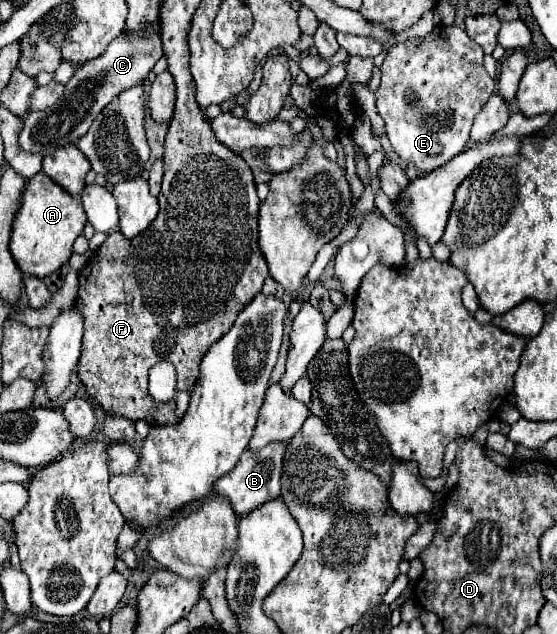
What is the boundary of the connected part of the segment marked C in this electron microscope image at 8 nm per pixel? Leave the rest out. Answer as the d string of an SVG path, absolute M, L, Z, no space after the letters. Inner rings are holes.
M159 25L147 27L149 37L135 33L131 35L119 35L109 43L109 47L99 55L97 59L85 63L73 79L65 85L63 95L57 99L57 103L45 111L31 111L25 115L25 127L19 135L19 145L29 153L41 153L47 155L49 151L55 151L57 147L65 147L69 143L75 143L81 135L85 135L97 117L101 109L125 87L133 87L141 83L147 73L153 69L159 57L163 57L163 45L161 45L161 33Z

